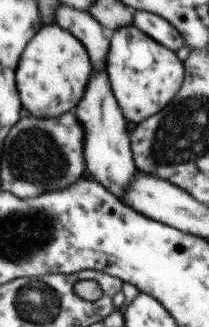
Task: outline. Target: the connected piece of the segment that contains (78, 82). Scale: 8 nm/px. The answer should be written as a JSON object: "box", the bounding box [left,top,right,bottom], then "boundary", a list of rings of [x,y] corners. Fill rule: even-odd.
{"box":[16,23,90,119],"boundary":[[[56,23],[43,25],[28,41],[16,69],[16,85],[24,109],[30,116],[40,119],[55,118],[74,111],[90,83],[90,73],[90,61],[80,40]]]}

